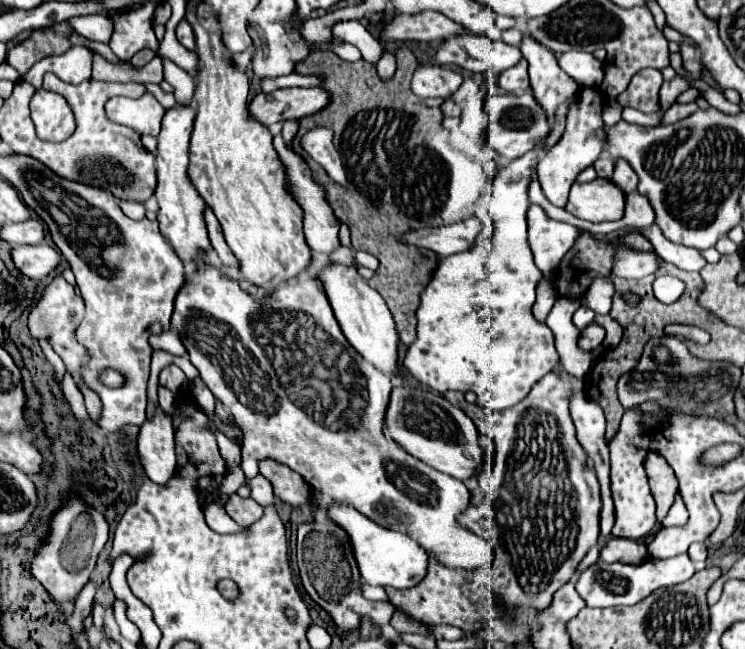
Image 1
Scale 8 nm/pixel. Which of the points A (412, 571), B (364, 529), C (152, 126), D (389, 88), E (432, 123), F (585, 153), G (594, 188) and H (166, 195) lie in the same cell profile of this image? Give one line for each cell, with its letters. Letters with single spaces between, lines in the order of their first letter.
A B
C
D E
F
G
H

